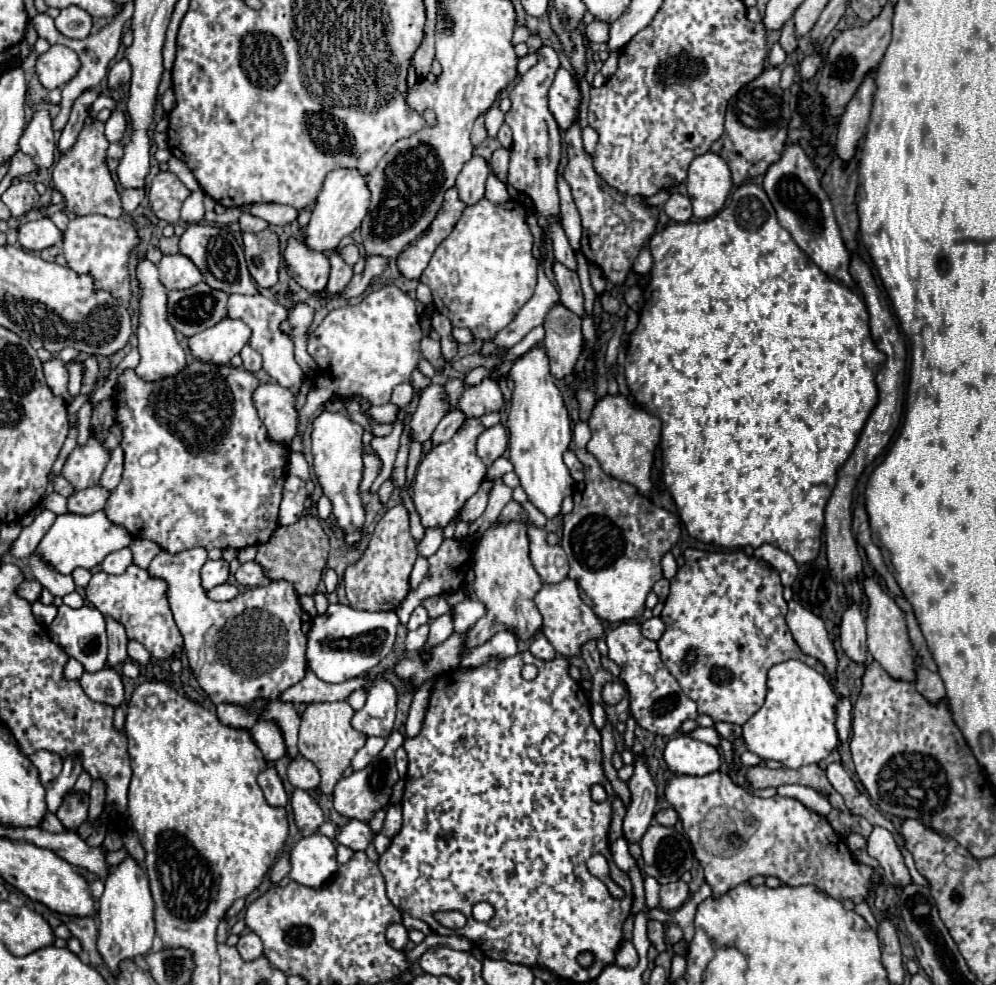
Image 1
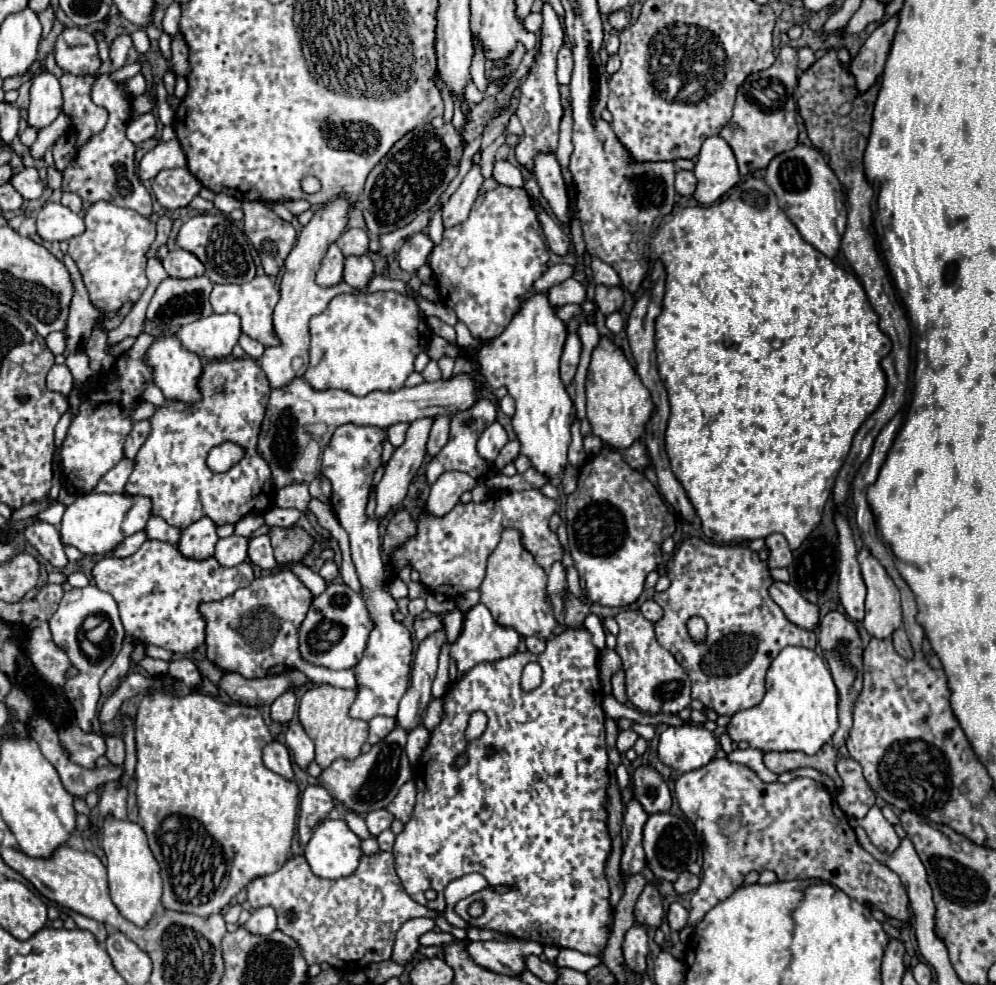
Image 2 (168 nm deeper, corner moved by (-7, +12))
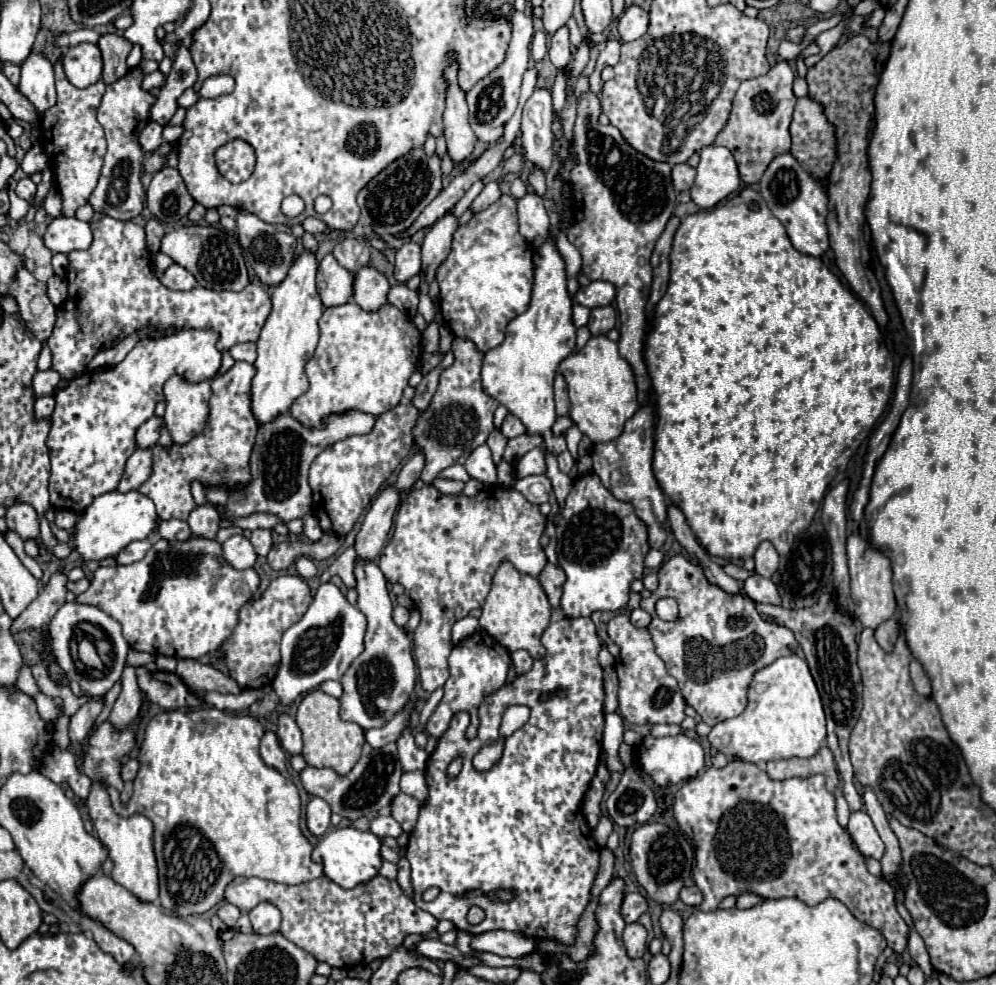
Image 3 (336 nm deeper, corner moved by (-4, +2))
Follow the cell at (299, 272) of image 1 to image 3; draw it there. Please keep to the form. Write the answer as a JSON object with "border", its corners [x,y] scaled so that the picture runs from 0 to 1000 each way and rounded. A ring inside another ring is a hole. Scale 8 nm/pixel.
{"border":[[[332,258],[320,266],[318,296],[326,311],[346,309],[354,298],[354,278],[346,274]]]}

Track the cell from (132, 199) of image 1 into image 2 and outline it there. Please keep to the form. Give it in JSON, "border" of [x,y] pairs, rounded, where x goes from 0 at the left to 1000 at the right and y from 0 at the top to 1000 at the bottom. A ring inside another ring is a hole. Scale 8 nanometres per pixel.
{"border":[[[175,140],[171,144],[159,144],[151,154],[145,156],[139,169],[139,179],[143,183],[149,183],[155,181],[165,171],[179,171],[179,169],[187,169],[187,158],[179,142]]]}

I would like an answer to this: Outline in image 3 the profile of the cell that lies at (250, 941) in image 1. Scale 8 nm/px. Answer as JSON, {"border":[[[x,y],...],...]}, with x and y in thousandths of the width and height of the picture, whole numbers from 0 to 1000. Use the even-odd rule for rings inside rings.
{"border":[[[262,916],[260,920],[256,920],[250,926],[252,932],[252,940],[258,948],[274,948],[280,944],[280,936],[282,936],[282,926],[270,918],[270,916]]]}

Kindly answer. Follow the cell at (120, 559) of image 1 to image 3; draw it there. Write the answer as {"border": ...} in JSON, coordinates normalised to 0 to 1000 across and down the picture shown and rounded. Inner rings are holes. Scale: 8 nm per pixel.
{"border":[[[136,548],[117,562],[117,573],[134,573],[134,571],[142,569],[150,556],[152,556],[150,548]]]}

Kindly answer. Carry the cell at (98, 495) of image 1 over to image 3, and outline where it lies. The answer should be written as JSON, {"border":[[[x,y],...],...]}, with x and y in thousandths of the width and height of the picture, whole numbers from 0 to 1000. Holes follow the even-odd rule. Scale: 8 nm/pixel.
{"border":[[[136,457],[126,471],[126,479],[117,493],[117,499],[138,497],[150,485],[150,481],[152,481],[152,457]]]}

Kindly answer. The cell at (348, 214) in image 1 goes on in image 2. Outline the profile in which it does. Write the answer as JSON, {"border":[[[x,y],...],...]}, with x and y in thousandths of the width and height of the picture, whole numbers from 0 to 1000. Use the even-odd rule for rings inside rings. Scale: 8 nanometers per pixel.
{"border":[[[337,201],[333,205],[329,205],[327,209],[323,209],[315,221],[311,223],[309,229],[305,229],[305,234],[299,240],[297,250],[293,252],[293,256],[287,262],[287,270],[285,270],[285,280],[281,286],[281,305],[275,313],[275,321],[273,321],[273,329],[275,329],[275,341],[279,343],[277,351],[269,351],[261,363],[261,374],[265,376],[271,394],[285,394],[289,392],[295,384],[301,384],[305,380],[305,376],[309,374],[309,347],[311,347],[311,337],[309,337],[309,327],[313,321],[321,319],[327,315],[329,307],[337,301],[337,298],[371,298],[378,294],[398,294],[398,296],[406,296],[408,301],[418,301],[420,303],[420,311],[424,313],[424,317],[428,321],[440,321],[444,327],[456,331],[460,327],[456,315],[444,311],[444,309],[434,309],[430,305],[424,305],[418,296],[412,296],[408,292],[406,284],[392,284],[386,280],[378,280],[369,294],[359,294],[349,290],[346,286],[338,288],[334,291],[325,292],[317,288],[317,276],[321,272],[321,266],[329,254],[329,250],[333,246],[337,246],[341,242],[341,238],[345,236],[349,225],[349,203],[347,201]]]}

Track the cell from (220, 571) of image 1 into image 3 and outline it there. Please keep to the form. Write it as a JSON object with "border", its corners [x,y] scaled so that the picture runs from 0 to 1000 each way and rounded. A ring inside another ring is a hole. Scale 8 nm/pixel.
{"border":[[[236,542],[224,552],[224,566],[230,575],[244,579],[244,577],[254,577],[258,562],[246,544]]]}

